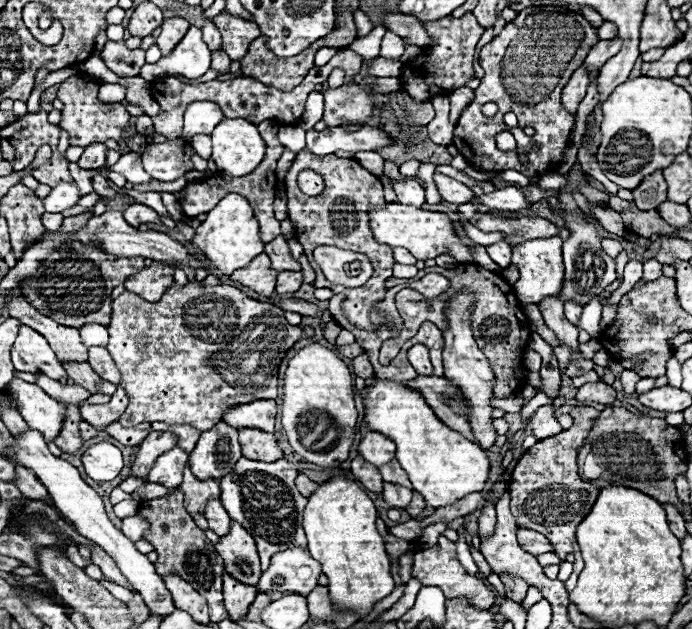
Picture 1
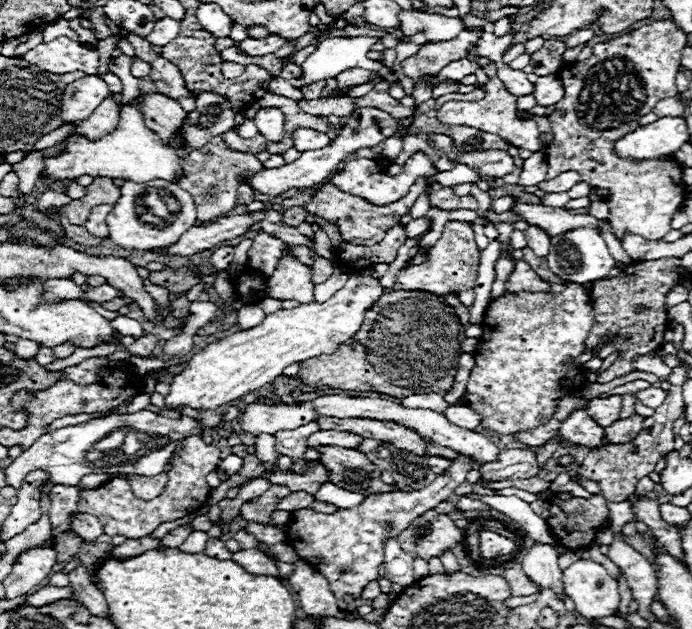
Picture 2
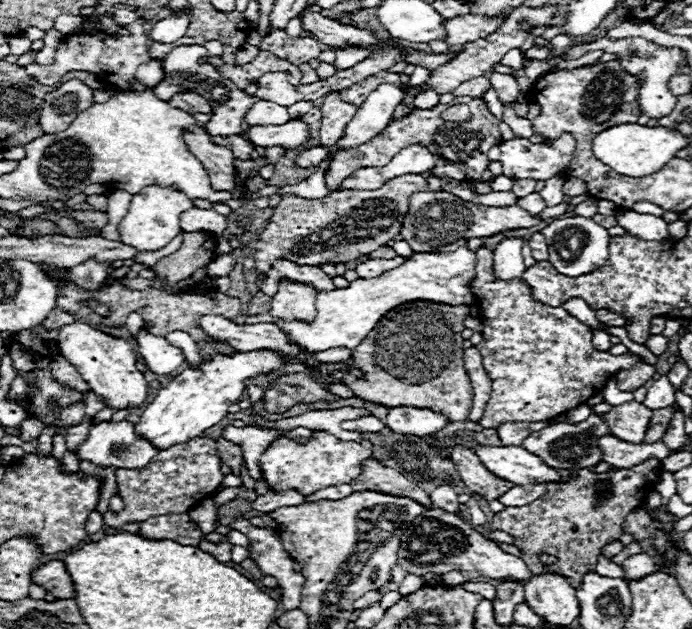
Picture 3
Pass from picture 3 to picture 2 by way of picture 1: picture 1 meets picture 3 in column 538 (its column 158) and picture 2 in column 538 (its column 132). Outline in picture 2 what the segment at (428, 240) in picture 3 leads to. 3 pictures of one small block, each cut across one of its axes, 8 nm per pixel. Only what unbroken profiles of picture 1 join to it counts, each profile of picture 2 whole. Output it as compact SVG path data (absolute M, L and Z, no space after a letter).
M514 202L510 206L510 210L514 210L522 220L544 228L544 232L548 232L548 236L568 232L568 228L582 228L582 226L598 228L598 222L600 222L590 214L570 214L564 208L552 208L552 206L544 206L544 204Z

